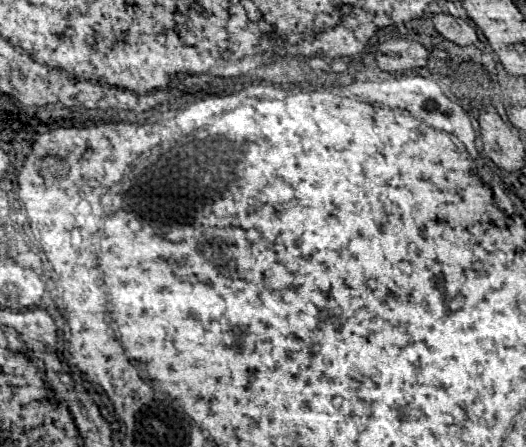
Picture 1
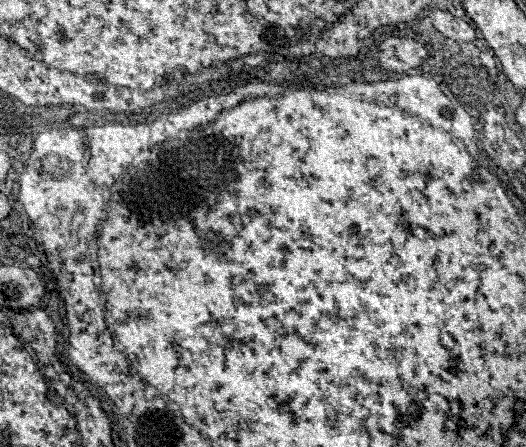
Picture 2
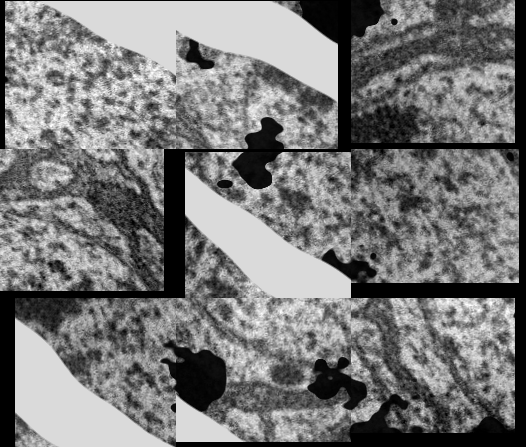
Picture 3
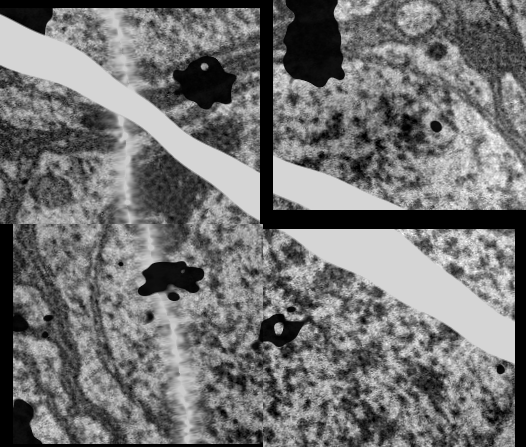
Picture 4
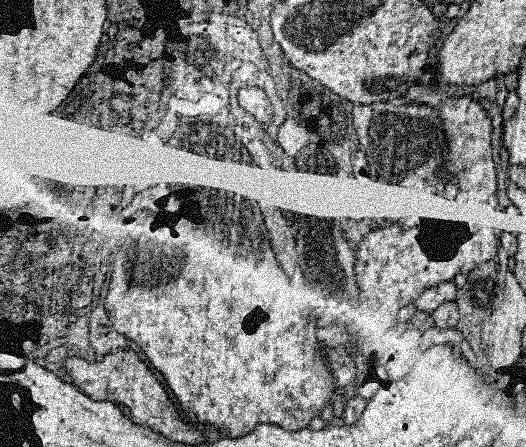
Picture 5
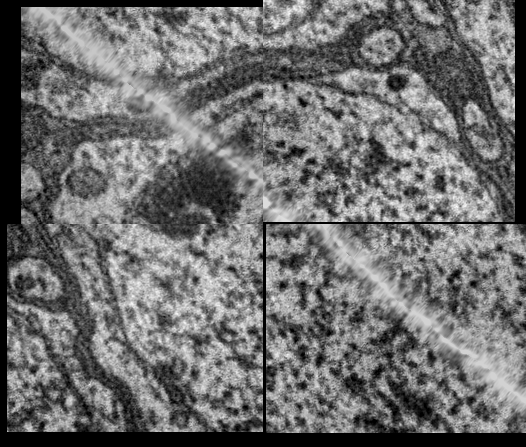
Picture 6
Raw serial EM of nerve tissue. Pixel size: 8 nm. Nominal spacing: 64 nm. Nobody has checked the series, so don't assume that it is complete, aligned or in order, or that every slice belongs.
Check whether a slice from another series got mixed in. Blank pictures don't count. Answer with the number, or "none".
5

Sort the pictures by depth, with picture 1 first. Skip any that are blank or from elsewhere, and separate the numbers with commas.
1, 2, 3, 4, 6

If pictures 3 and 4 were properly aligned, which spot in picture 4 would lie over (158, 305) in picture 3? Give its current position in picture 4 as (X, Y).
(315, 153)

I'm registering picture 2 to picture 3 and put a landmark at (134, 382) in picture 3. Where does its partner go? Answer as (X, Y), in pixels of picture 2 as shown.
(280, 257)

